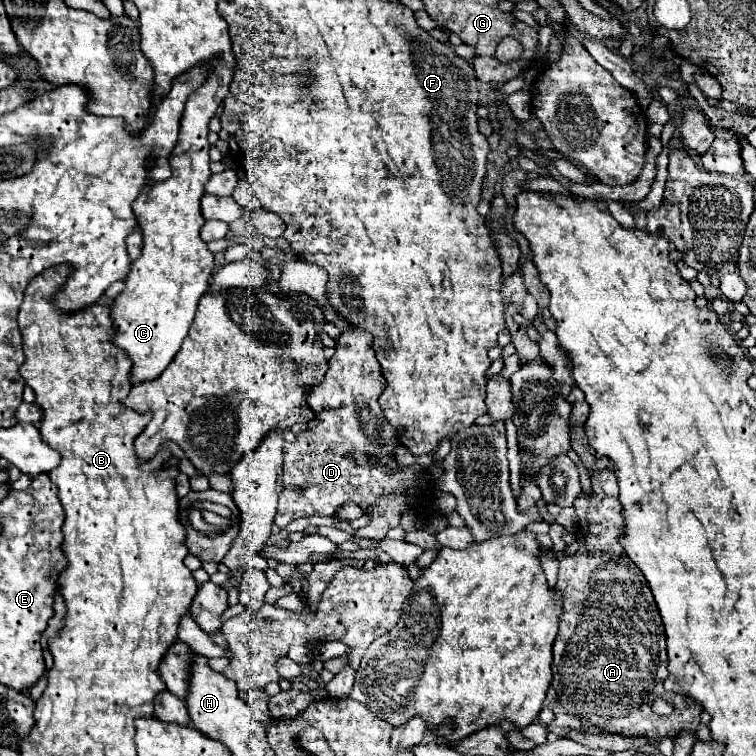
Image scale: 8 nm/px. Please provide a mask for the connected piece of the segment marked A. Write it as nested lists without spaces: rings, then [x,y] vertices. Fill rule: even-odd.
[[[607,468],[599,470],[599,474],[591,474],[591,490],[591,494],[581,492],[573,504],[579,516],[575,532],[579,550],[559,562],[559,578],[555,586],[565,594],[565,614],[559,618],[559,634],[553,644],[553,690],[557,692],[559,704],[567,714],[583,718],[591,726],[597,726],[609,734],[657,740],[663,736],[675,738],[683,730],[695,732],[699,726],[699,714],[703,706],[695,702],[695,710],[691,710],[691,706],[685,704],[685,696],[671,694],[663,688],[663,680],[667,678],[665,626],[655,606],[651,588],[643,578],[643,572],[635,566],[635,562],[627,558],[619,542],[619,538],[623,536],[625,518],[623,506],[619,502],[619,486],[615,472]],[[661,696],[665,696],[665,700],[675,706],[673,714],[659,716],[653,712],[651,704]]]

